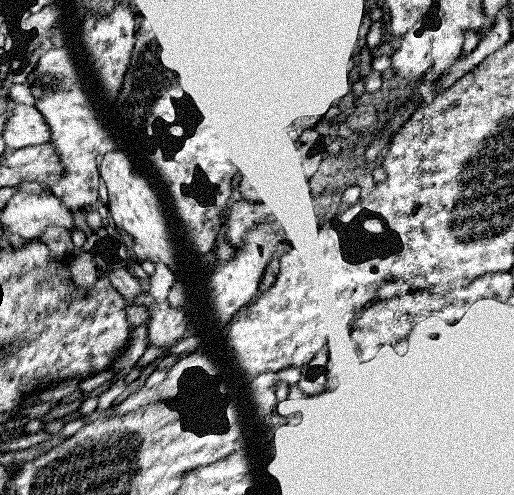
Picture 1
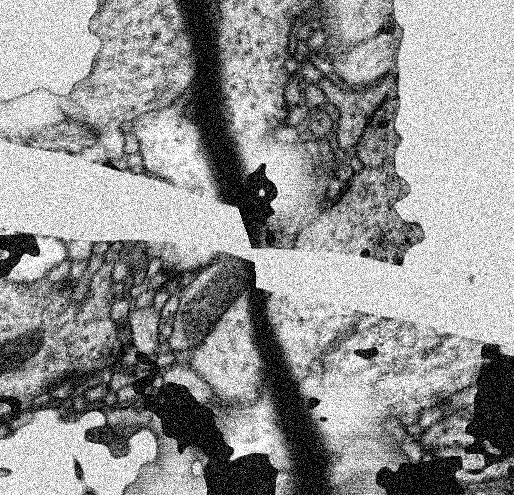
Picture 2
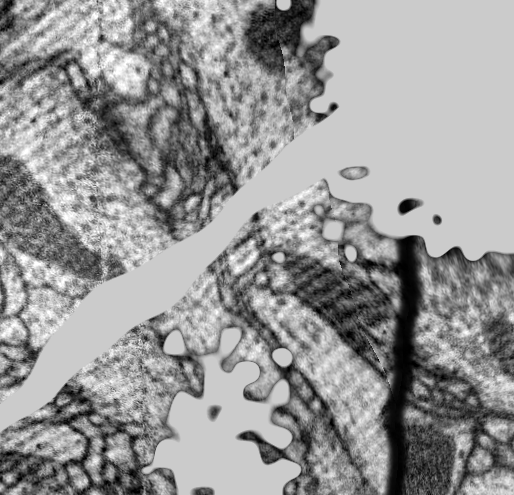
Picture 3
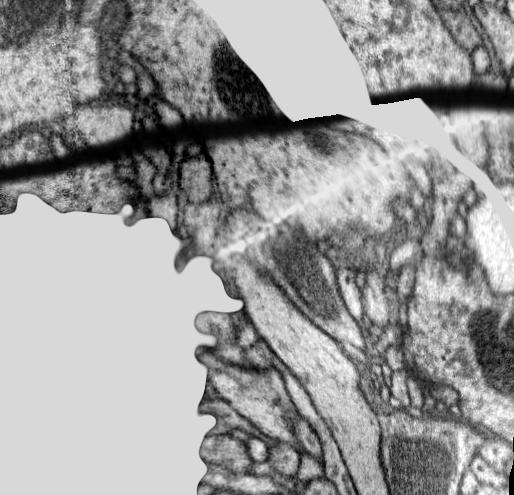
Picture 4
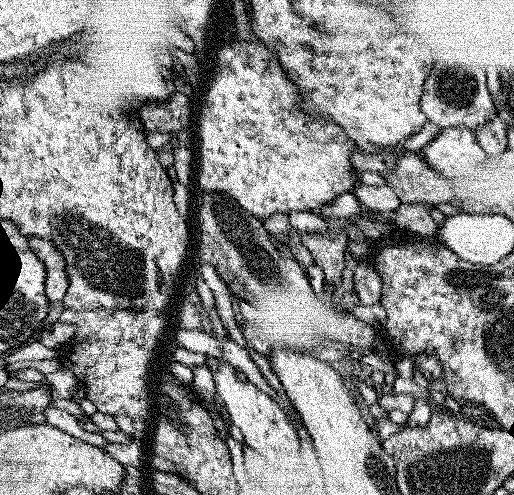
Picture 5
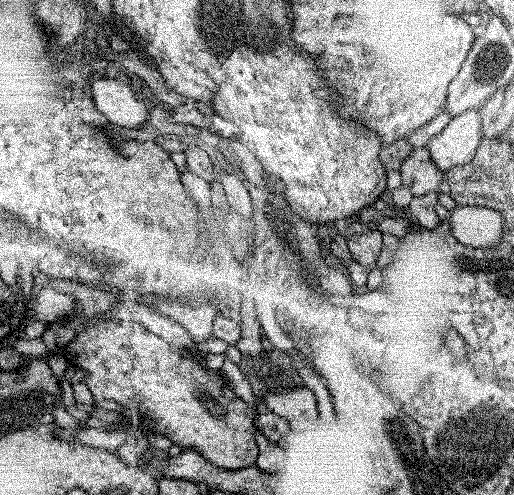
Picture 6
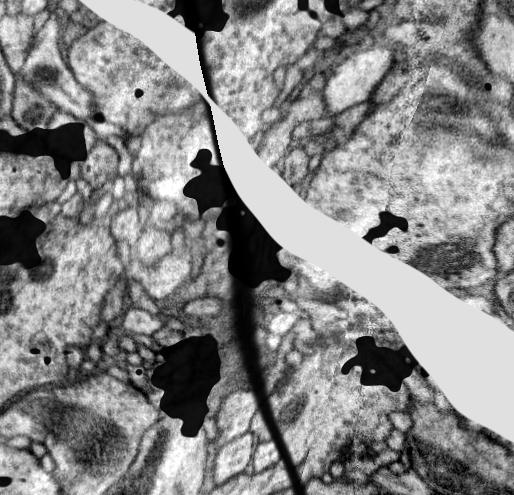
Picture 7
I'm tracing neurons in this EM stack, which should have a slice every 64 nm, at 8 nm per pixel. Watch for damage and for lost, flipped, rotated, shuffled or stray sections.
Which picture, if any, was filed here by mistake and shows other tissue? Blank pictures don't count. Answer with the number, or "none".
none

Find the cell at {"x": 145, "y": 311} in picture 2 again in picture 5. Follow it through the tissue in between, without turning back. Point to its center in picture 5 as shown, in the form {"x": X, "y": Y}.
{"x": 328, "y": 250}

